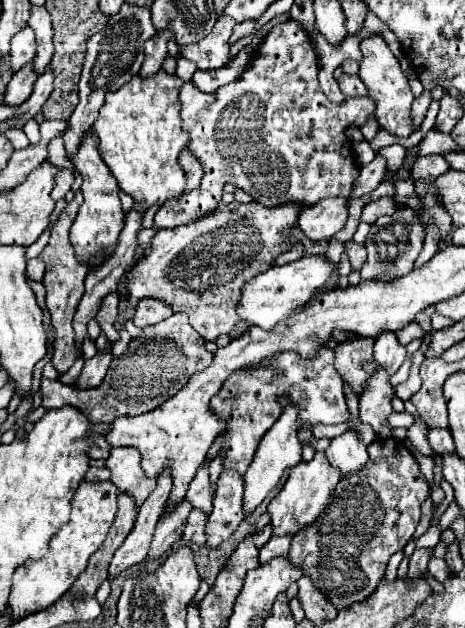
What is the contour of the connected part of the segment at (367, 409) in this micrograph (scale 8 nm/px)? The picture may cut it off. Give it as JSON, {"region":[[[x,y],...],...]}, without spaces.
{"region":[[[379,369],[367,381],[367,387],[363,387],[363,393],[359,395],[359,419],[363,423],[369,423],[383,437],[391,435],[387,417],[389,413],[393,413],[393,407],[391,407],[393,395],[395,395],[395,389],[391,387],[389,373],[385,369]]]}

